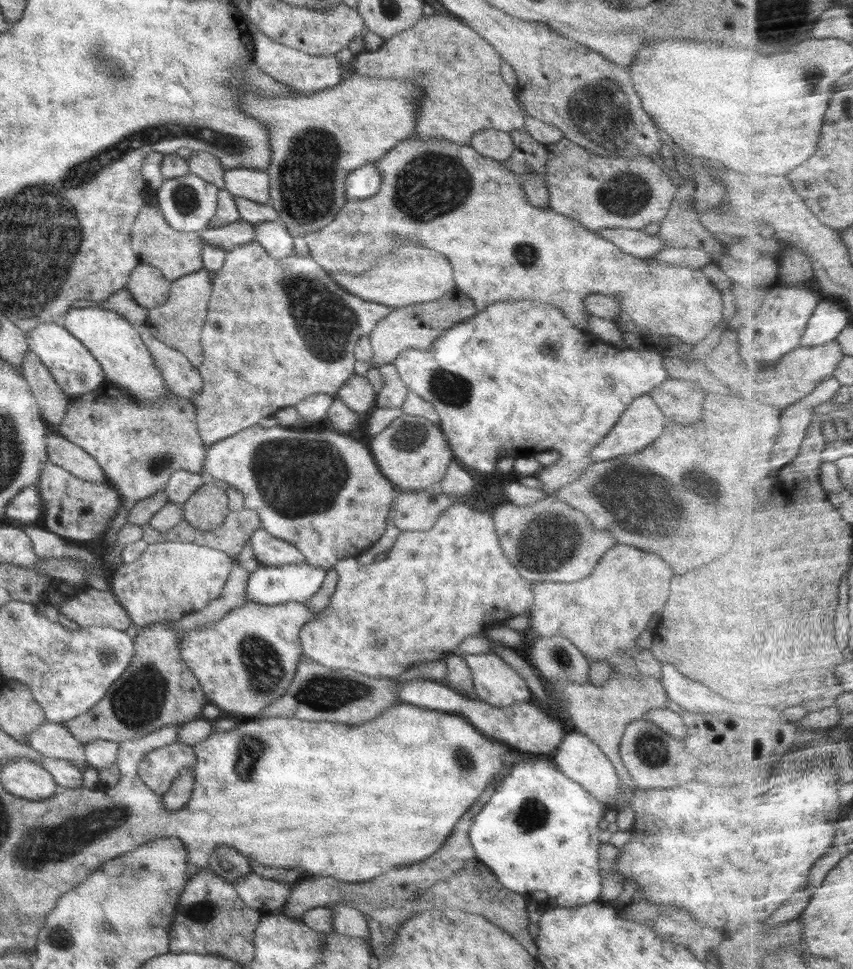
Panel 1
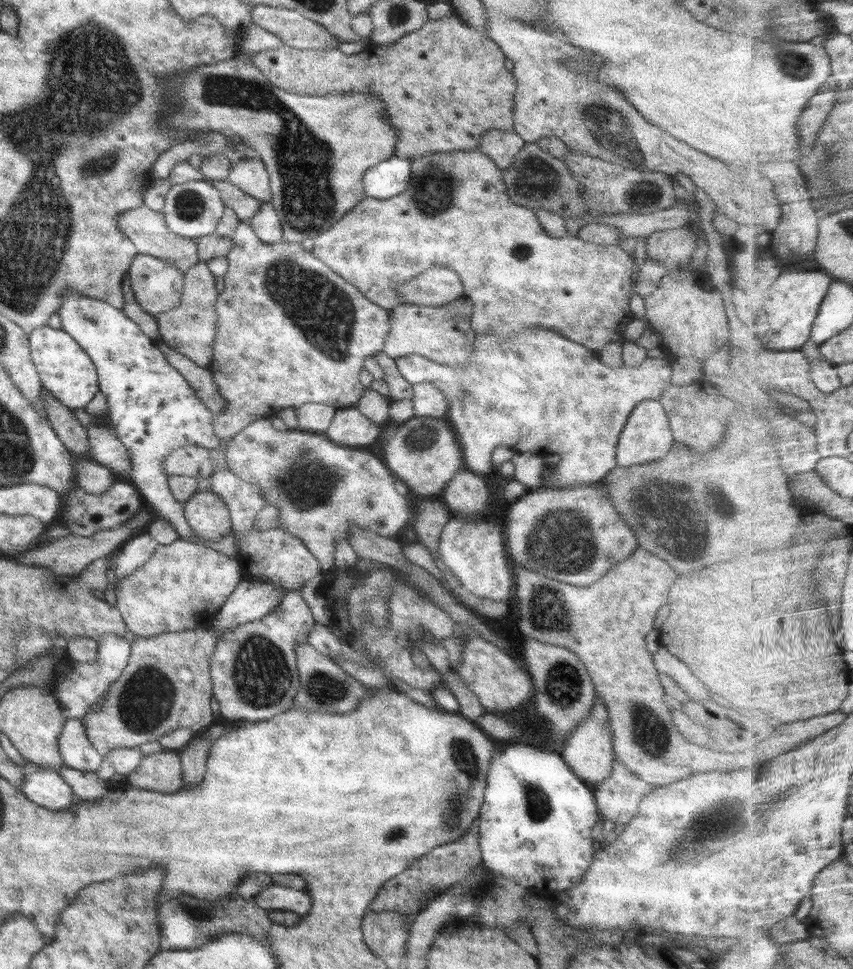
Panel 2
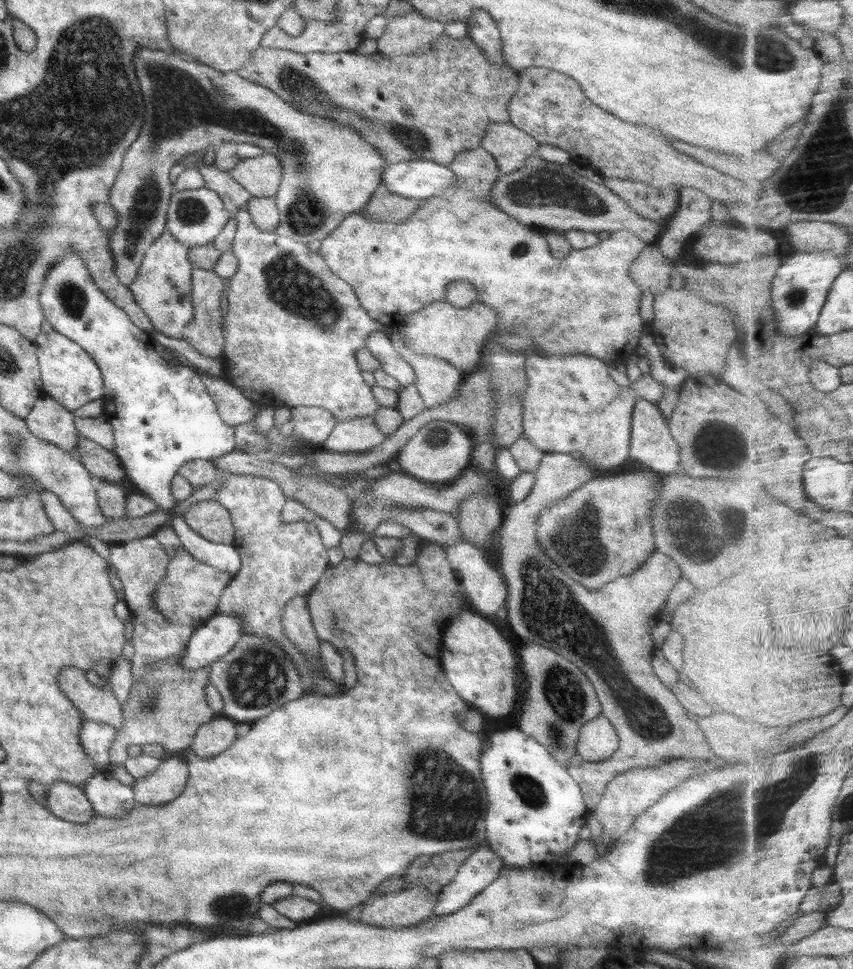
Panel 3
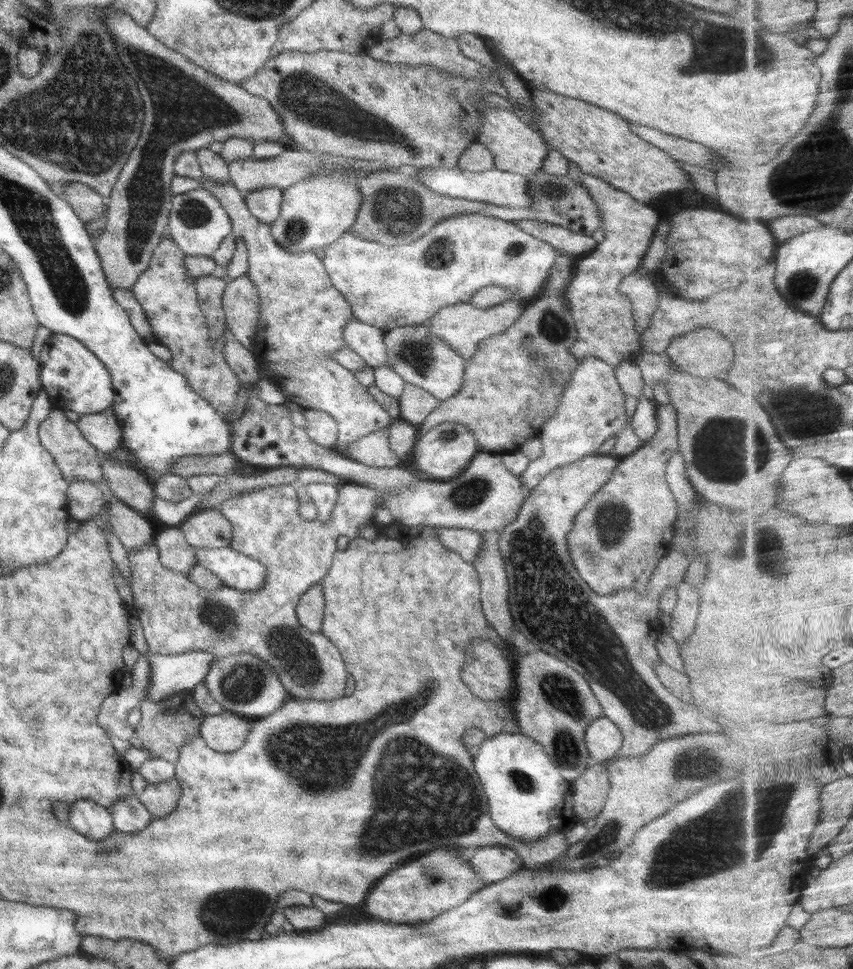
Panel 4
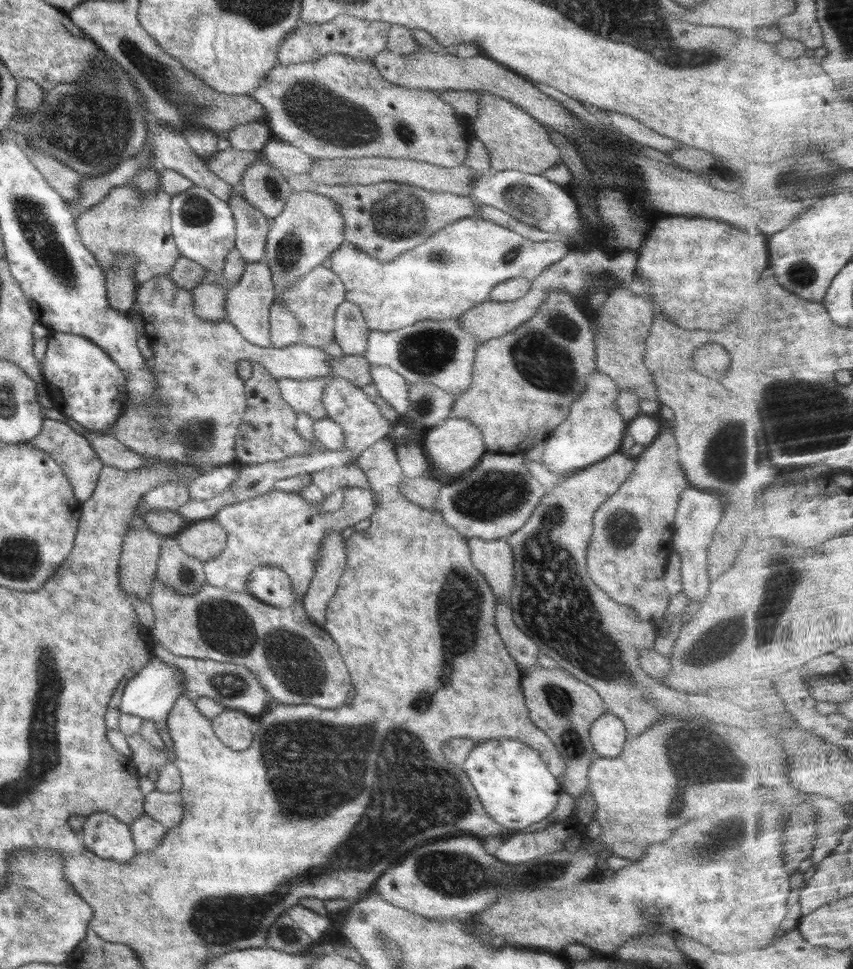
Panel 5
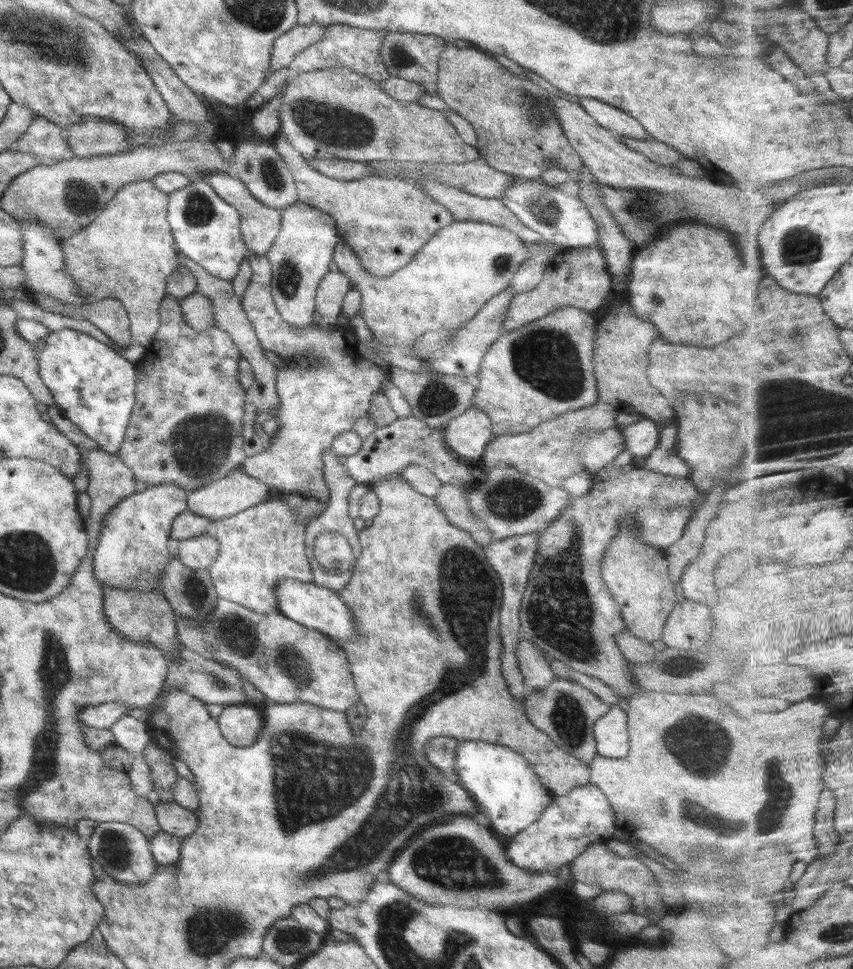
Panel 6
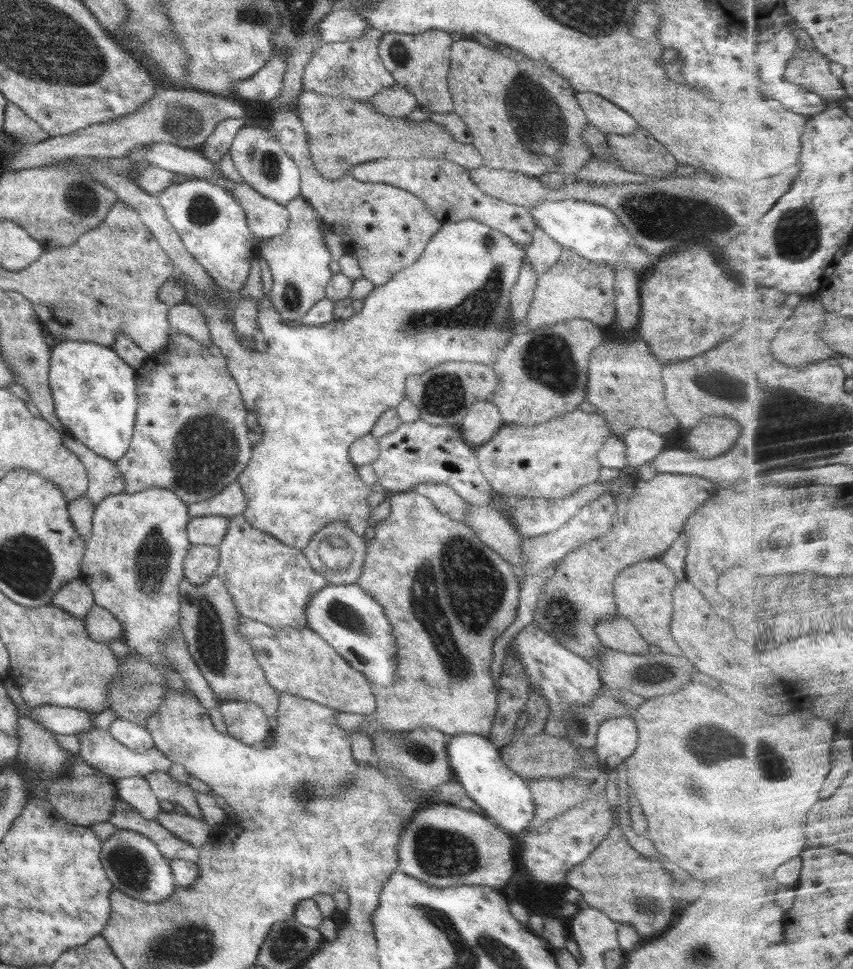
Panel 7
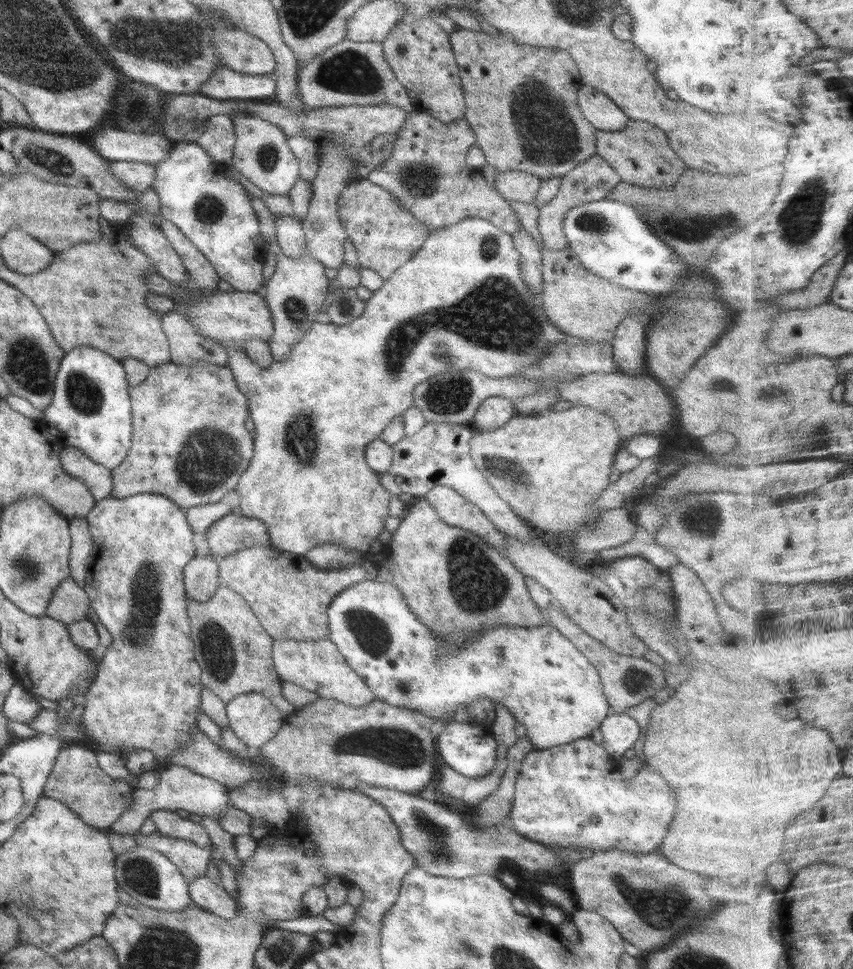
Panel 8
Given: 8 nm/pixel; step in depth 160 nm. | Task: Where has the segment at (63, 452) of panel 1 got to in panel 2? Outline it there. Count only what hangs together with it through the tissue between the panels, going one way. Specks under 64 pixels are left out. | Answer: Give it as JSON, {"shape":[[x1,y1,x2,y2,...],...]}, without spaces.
{"shape":[[75,457,75,479,77,484,90,494,102,494,111,487,111,484,118,478,113,472,98,464,90,457,79,458]]}

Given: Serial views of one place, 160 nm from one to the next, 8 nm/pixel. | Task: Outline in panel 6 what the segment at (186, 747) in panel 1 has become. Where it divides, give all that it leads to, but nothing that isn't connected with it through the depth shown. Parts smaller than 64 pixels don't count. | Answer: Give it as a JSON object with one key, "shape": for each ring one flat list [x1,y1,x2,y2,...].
{"shape":[[176,801,159,802,155,805,156,818,161,830,181,840,190,836,199,823,193,811,184,808]]}

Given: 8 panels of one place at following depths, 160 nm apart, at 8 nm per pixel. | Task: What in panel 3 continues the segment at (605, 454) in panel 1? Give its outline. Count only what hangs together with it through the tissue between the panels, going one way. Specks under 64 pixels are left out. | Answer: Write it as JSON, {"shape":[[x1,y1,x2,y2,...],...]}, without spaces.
{"shape":[[636,398,632,417,632,436,629,458,640,462,644,467,653,470,659,475,672,474,678,468,680,462,679,446,671,437,669,425,662,416,662,411,656,408,655,403,648,402,644,398]]}

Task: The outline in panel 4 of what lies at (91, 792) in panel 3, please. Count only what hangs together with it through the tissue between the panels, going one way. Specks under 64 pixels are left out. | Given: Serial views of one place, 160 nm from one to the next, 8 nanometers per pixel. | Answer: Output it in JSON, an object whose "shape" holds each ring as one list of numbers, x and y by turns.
{"shape":[[136,793,119,798,108,808,113,816,114,826,119,832,138,832,154,819,148,809,138,800]]}

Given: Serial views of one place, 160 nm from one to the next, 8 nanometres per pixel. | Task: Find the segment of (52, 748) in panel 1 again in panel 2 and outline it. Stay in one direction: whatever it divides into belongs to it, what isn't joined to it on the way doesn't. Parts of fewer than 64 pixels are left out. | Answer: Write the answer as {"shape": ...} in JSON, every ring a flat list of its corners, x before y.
{"shape":[[82,719,64,723,58,739,58,752,66,767,93,773,104,759,90,742]]}

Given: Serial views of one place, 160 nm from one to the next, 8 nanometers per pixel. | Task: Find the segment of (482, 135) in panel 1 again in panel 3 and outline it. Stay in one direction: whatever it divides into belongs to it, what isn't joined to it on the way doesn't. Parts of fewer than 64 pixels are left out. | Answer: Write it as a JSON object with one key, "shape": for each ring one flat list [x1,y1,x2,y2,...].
{"shape":[[511,123,488,124,481,147,494,158,500,173,520,171,528,157,535,156,539,142]]}

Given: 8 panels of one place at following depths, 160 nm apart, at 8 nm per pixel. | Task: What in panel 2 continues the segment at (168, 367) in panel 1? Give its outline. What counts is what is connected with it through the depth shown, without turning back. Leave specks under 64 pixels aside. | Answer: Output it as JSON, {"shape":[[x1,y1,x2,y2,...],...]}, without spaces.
{"shape":[[157,342,157,345,161,348,166,360,184,380,188,381,197,398,204,403,204,406,211,413,219,414,221,410,225,410,227,402,219,393,215,381,212,380,210,369,201,367,187,356,176,352,176,349,170,348,164,342]]}

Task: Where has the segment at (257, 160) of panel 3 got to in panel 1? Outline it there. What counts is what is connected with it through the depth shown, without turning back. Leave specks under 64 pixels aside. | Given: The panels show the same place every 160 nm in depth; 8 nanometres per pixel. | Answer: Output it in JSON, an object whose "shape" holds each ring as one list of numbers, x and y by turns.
{"shape":[[234,168,224,172,225,189,234,196,259,203,270,201,269,176,262,170]]}

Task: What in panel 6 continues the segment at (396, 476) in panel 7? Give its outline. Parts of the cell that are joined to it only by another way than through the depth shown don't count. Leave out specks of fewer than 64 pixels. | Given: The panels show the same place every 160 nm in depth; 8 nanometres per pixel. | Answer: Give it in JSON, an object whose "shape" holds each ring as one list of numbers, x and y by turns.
{"shape":[[412,415,397,418,392,424,382,428,376,427,374,432,363,440,359,452,346,457,338,455,338,458,358,485,369,487,387,474,401,474,409,464,425,466,442,483,453,484,463,491,471,490,478,481,470,471,473,466,467,461,461,461,449,450,443,439,442,429,430,428,423,420,418,420]]}

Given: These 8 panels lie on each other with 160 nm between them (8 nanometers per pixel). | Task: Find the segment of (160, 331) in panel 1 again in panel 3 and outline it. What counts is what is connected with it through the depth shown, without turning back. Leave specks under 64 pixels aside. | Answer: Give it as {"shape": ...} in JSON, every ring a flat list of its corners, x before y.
{"shape":[[193,267,191,274,193,321,183,330,183,338,188,341,200,354,212,358,223,355,225,338,222,330,222,313,220,312,220,300,226,286,222,278,213,270]]}

